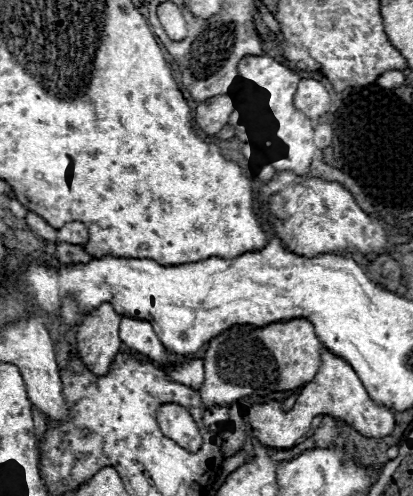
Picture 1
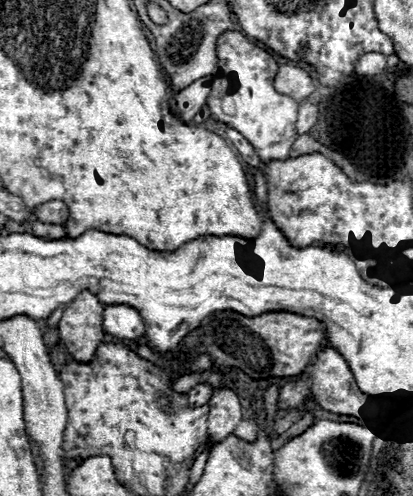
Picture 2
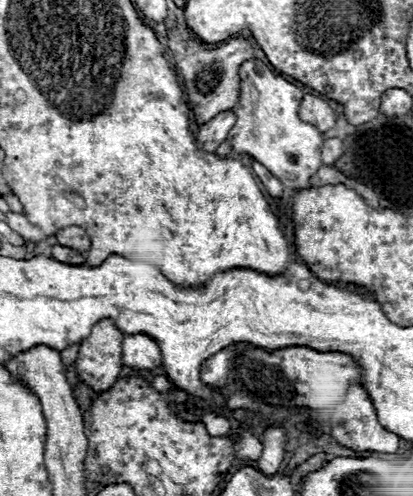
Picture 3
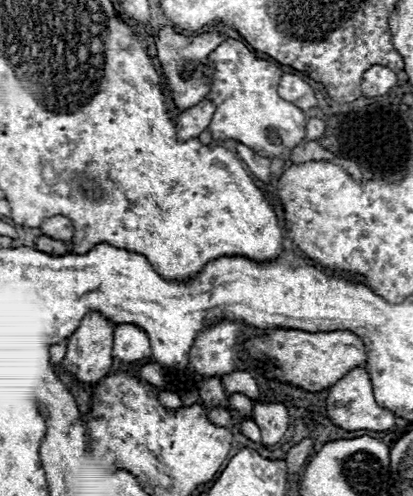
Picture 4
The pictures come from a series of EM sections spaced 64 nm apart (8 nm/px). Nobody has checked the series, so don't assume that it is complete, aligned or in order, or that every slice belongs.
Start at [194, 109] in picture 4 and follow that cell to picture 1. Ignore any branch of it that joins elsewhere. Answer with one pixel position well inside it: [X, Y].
[215, 113]

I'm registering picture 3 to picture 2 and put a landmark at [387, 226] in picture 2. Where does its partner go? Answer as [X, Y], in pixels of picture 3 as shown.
[409, 261]

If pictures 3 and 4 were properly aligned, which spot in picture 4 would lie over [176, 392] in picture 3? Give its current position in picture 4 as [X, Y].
[169, 378]

